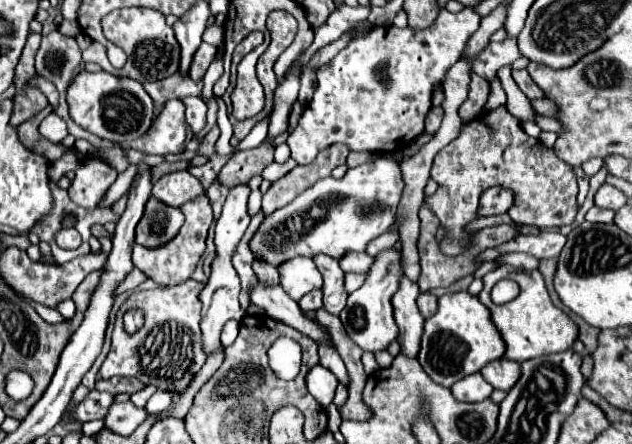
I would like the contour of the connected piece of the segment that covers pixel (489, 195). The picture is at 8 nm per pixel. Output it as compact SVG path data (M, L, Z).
M488 188L484 196L480 198L480 216L490 216L490 214L502 214L512 206L512 192L506 188Z

